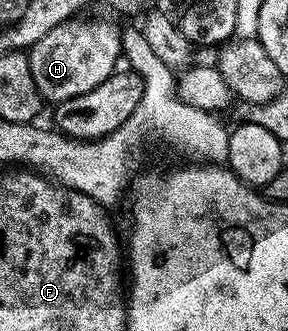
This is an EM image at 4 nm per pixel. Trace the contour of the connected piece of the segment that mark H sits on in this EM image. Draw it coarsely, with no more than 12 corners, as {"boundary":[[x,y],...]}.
{"boundary":[[74,17],[28,48],[56,105],[118,70],[122,28]]}

